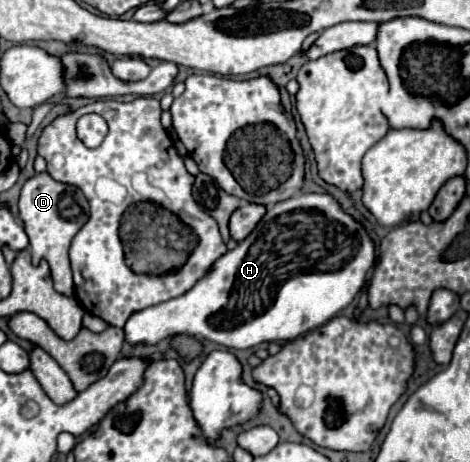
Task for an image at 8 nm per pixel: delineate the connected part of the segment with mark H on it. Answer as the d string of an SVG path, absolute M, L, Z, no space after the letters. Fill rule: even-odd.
M299 193L299 195L293 195L293 197L291 197L291 199L289 199L289 201L279 201L279 203L277 203L277 205L273 205L273 207L271 207L271 209L269 209L269 211L267 211L267 213L265 213L265 215L263 215L263 219L261 219L261 221L259 221L259 223L257 223L257 227L255 227L255 229L253 229L253 231L251 231L251 235L249 235L249 237L247 237L247 239L245 239L245 241L241 241L241 243L239 243L239 245L237 245L237 247L235 247L235 249L233 249L233 251L227 251L227 253L225 253L225 255L223 255L223 257L221 257L221 259L219 259L219 261L217 261L217 263L215 263L215 265L213 265L213 269L211 269L211 273L209 273L209 275L205 275L205 277L203 277L203 279L201 279L201 281L197 281L197 285L195 285L195 287L193 287L193 289L191 289L191 291L189 291L189 293L185 293L185 295L181 295L181 297L175 297L175 299L169 299L169 301L165 301L165 303L161 303L161 305L153 305L153 307L149 307L149 309L143 309L143 311L137 311L137 313L133 313L133 317L129 317L129 321L127 321L127 323L125 323L125 327L123 327L123 331L125 331L125 341L127 341L127 343L129 343L129 345L137 345L137 343L141 343L141 345L155 345L155 343L159 343L159 341L161 341L161 339L165 339L165 337L173 337L173 335L177 335L177 333L187 333L187 335L193 335L193 337L199 337L199 339L209 339L209 341L215 341L215 343L219 343L219 345L225 345L225 347L231 347L231 349L249 349L249 347L255 347L255 345L261 345L261 343L271 343L271 341L279 341L279 343L285 343L285 341L293 341L293 339L297 339L297 337L301 337L301 335L305 335L305 333L307 333L307 331L311 331L311 329L317 329L317 327L321 327L321 325L323 325L323 323L327 323L327 321L329 321L329 319L331 319L331 317L335 317L335 315L337 315L337 313L339 313L339 311L341 311L341 309L345 309L345 307L347 307L347 305L349 305L349 303L351 303L351 301L353 301L353 299L355 299L355 295L357 295L357 293L359 293L359 289L361 289L361 285L363 285L363 283L365 283L365 275L367 275L367 271L369 271L369 267L371 267L371 265L373 265L373 261L375 261L375 247L373 247L373 241L371 241L371 239L369 239L369 235L367 235L367 233L365 233L365 229L363 229L363 225L361 225L361 223L357 223L357 221L355 221L355 219L353 219L353 217L351 217L351 215L347 215L347 213L343 213L343 211L341 211L341 207L339 207L339 203L337 203L337 201L335 201L335 199L333 199L333 197L331 197L331 195L327 195L327 193ZM309 253L341 253L341 267L337 267L337 269L331 269L331 265L333 265L333 267L335 267L335 265L337 265L337 263L339 263L339 261L337 261L337 259L335 259L335 261L333 261L333 259L331 259L331 263L329 263L329 259L325 259L325 271L315 271L315 269L313 269L313 267L309 267Z

